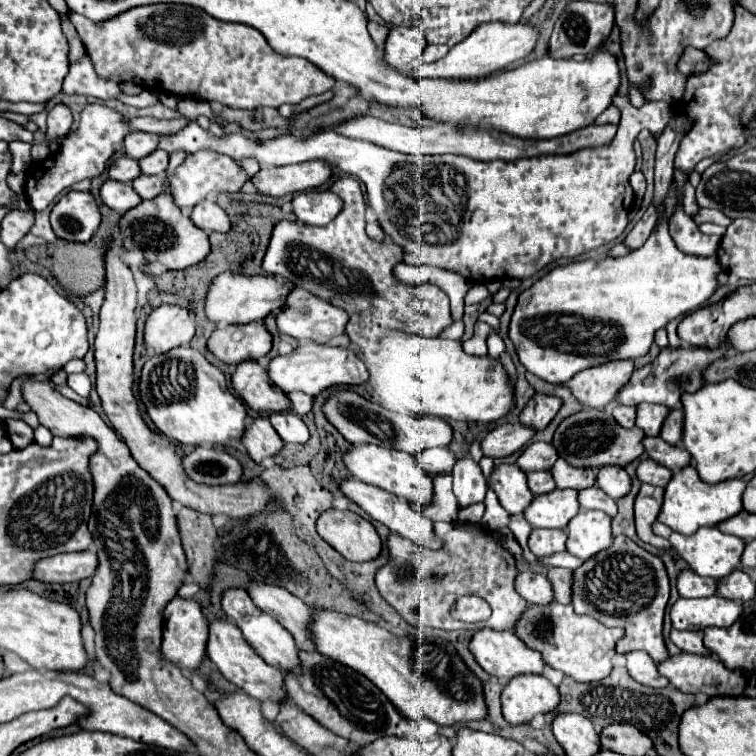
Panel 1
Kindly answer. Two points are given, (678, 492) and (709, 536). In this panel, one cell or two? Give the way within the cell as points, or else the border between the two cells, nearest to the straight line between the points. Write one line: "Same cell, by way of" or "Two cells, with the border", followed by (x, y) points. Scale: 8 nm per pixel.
Two cells, with the border (657, 520), (667, 525), (670, 529), (684, 535), (691, 535), (699, 528), (703, 528), (703, 526), (718, 526)

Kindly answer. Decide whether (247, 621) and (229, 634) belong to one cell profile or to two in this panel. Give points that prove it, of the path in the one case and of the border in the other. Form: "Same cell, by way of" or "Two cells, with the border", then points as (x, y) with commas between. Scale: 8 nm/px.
Two cells, with the border (227, 618), (240, 628), (243, 638), (252, 646), (252, 649), (255, 649), (256, 653), (259, 653), (260, 657), (269, 666), (277, 668)

